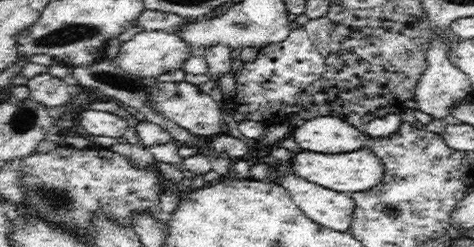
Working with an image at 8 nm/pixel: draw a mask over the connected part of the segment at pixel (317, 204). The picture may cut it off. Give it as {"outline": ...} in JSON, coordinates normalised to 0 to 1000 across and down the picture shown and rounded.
{"outline":[[[627,704],[586,733],[652,887],[707,935],[738,935],[747,866],[743,789],[675,753]]]}

